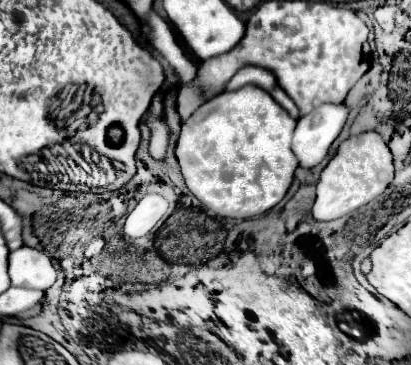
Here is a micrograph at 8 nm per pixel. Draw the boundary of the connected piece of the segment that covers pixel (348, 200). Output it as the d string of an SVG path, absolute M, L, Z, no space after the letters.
M375 130L363 132L357 136L349 136L339 144L337 154L323 168L321 178L317 182L317 200L313 204L313 218L319 222L341 218L343 214L355 212L361 206L375 200L393 180L393 154L383 140L383 136Z

